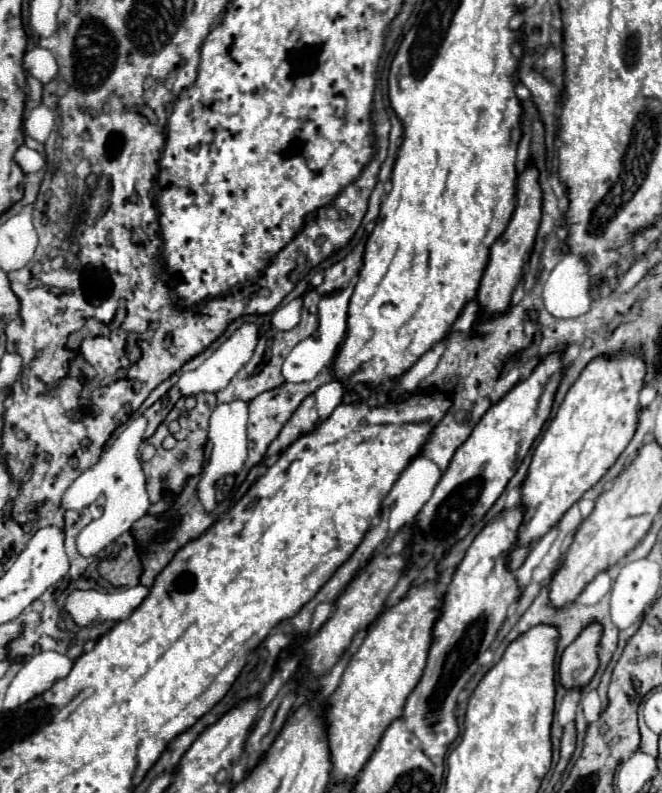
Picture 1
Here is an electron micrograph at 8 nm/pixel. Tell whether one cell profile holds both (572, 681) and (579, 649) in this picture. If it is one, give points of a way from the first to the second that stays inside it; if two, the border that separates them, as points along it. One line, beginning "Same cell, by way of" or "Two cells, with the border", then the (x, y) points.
Same cell, by way of (569, 658)

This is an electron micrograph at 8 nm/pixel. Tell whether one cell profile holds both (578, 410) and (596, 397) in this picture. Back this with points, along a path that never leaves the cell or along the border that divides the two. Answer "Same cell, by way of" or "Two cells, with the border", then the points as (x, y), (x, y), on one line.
Same cell, by way of (587, 406)

